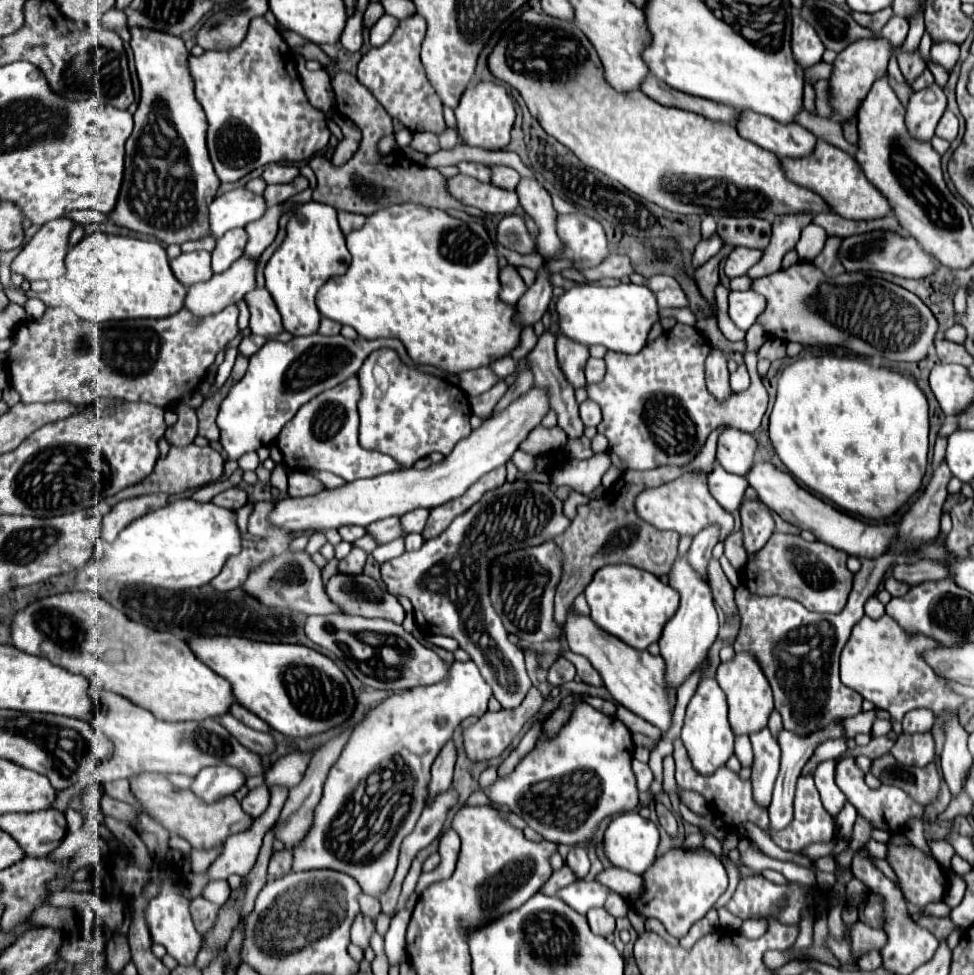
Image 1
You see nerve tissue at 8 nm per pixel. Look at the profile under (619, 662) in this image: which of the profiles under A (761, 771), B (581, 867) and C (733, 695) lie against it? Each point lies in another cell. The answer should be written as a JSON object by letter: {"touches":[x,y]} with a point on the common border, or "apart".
{"A":"apart","B":"apart","C":"apart"}

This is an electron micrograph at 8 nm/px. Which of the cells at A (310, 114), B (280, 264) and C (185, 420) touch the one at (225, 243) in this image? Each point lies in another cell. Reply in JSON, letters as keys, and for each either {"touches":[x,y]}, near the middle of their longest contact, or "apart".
{"A":"apart","B":"apart","C":"apart"}

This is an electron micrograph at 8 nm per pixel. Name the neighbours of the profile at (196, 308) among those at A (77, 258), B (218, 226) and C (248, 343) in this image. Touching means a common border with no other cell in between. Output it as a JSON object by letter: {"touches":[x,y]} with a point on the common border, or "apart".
{"A":{"touches":[185,297]},"B":"apart","C":"apart"}

